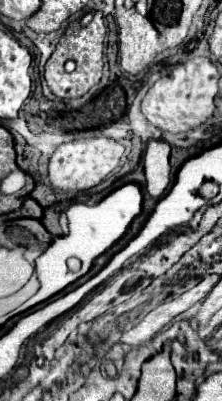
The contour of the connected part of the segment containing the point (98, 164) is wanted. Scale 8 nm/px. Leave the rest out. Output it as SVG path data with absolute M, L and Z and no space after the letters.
M106 137L76 139L60 145L52 153L48 163L48 179L52 187L58 191L86 191L102 183L120 165L122 155L124 155L124 147L114 139L106 139Z

